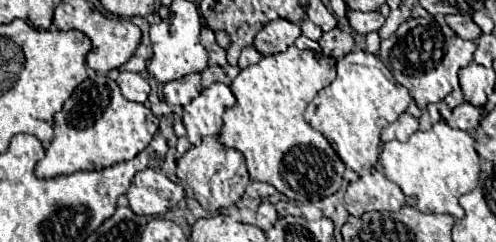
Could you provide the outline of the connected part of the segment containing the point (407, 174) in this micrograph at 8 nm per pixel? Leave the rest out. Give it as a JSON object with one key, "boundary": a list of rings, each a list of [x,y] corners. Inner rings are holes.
{"boundary":[[[434,123],[428,131],[416,131],[406,143],[388,141],[382,147],[380,163],[384,175],[394,181],[406,195],[406,205],[422,213],[448,213],[456,219],[464,217],[458,199],[478,185],[480,157],[474,149],[470,133],[452,129],[448,123]]]}

